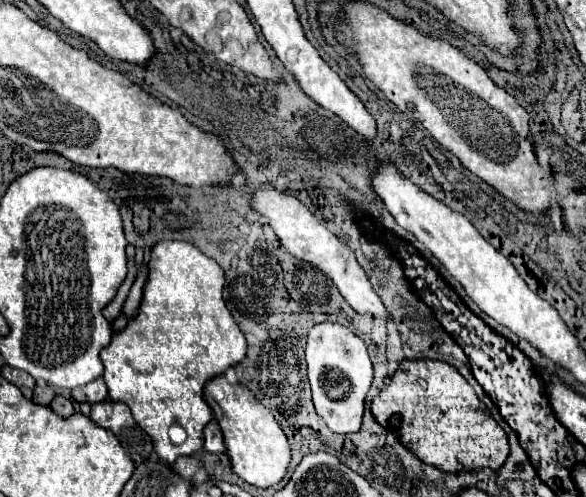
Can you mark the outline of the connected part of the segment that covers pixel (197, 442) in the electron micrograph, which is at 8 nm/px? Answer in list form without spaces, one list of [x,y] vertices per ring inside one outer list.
[[[158,241],[150,253],[150,275],[136,315],[128,319],[122,331],[114,333],[110,345],[104,347],[100,355],[110,399],[122,401],[132,409],[136,423],[152,435],[156,453],[168,463],[174,463],[180,455],[202,449],[202,431],[214,419],[210,405],[204,401],[204,385],[216,375],[224,375],[228,367],[238,365],[246,357],[246,339],[222,297],[224,281],[224,269],[192,243]]]

